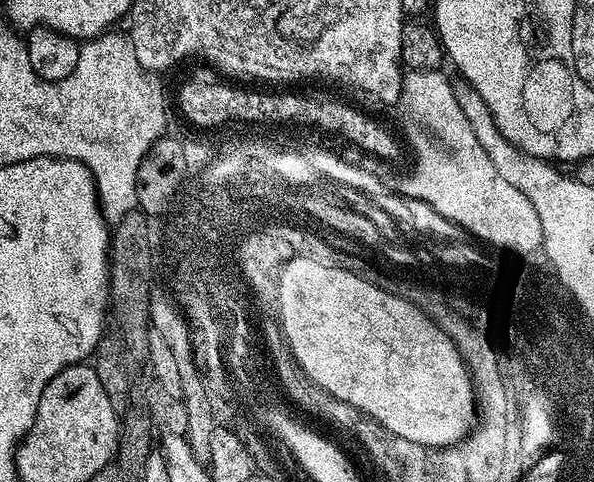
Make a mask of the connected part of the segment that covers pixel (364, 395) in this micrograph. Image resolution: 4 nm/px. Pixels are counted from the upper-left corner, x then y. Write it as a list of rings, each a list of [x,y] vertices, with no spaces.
[[[307,253],[296,254],[284,262],[281,271],[281,289],[277,289],[273,293],[273,299],[279,302],[277,320],[288,350],[296,359],[300,370],[307,376],[308,380],[314,386],[315,383],[319,386],[320,392],[332,395],[337,401],[353,405],[362,415],[375,419],[382,427],[389,429],[389,433],[397,433],[397,437],[405,437],[405,441],[417,441],[417,445],[447,447],[448,444],[456,443],[458,439],[471,434],[477,422],[477,400],[471,382],[471,372],[467,370],[467,366],[462,356],[459,355],[453,340],[437,329],[432,316],[426,310],[416,307],[409,300],[402,299],[402,297],[393,293],[367,288],[366,281],[354,279],[353,273],[346,272],[341,267],[332,266],[322,258],[309,261]]]

